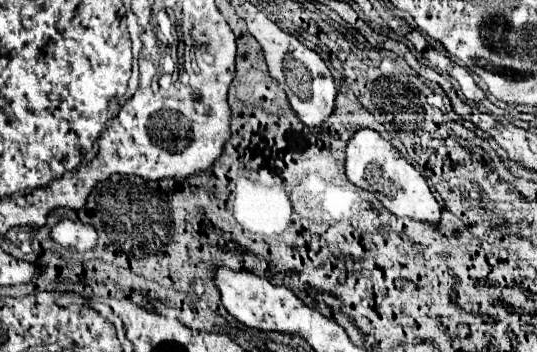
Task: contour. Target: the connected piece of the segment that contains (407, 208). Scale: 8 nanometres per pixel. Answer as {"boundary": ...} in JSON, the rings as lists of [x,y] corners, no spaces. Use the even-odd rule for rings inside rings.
{"boundary":[[[359,128],[347,142],[345,148],[345,172],[347,178],[369,192],[373,192],[387,210],[391,210],[395,216],[409,216],[419,222],[437,224],[441,216],[441,208],[437,200],[433,198],[425,178],[403,158],[403,154],[385,140],[379,132],[369,128]]]}

